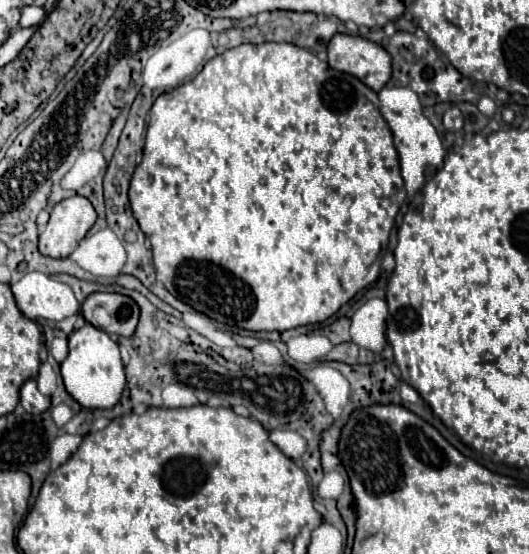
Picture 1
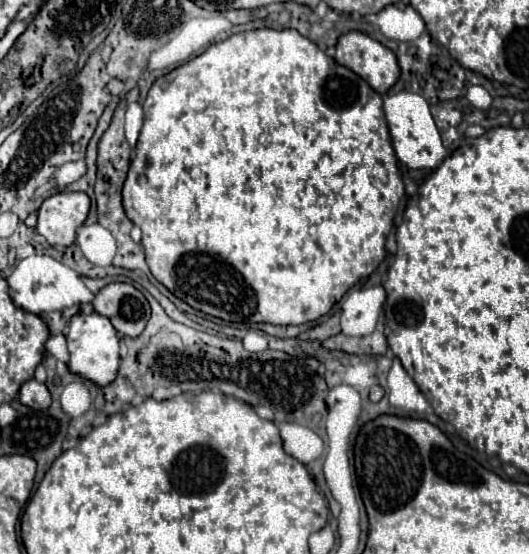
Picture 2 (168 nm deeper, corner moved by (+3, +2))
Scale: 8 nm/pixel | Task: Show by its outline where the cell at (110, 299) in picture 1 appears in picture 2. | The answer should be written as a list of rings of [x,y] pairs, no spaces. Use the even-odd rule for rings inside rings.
[[[112,282],[104,286],[92,300],[94,312],[110,318],[116,332],[124,336],[138,336],[148,318],[150,306],[140,290],[124,282]]]

